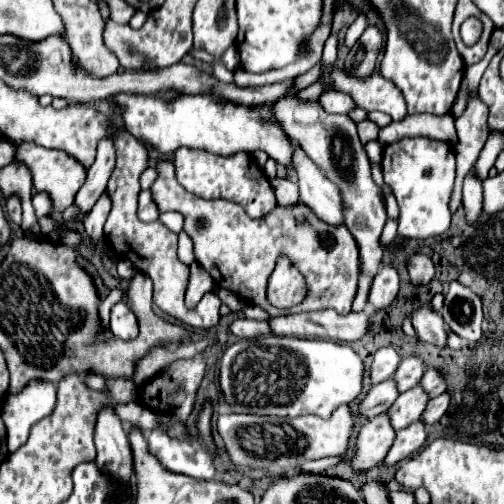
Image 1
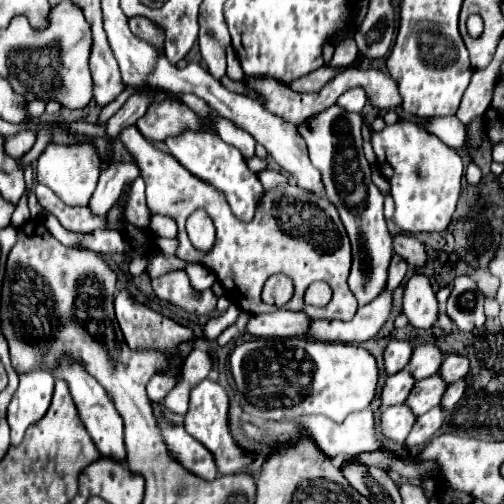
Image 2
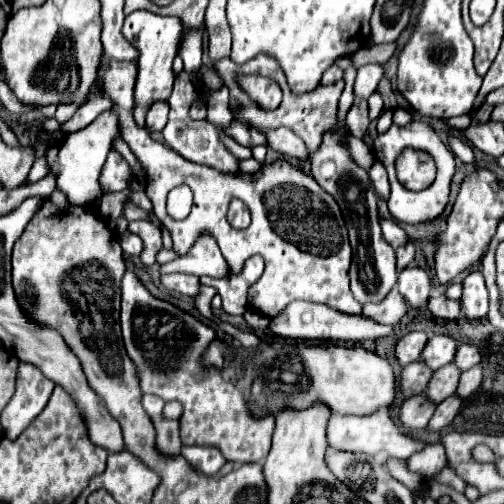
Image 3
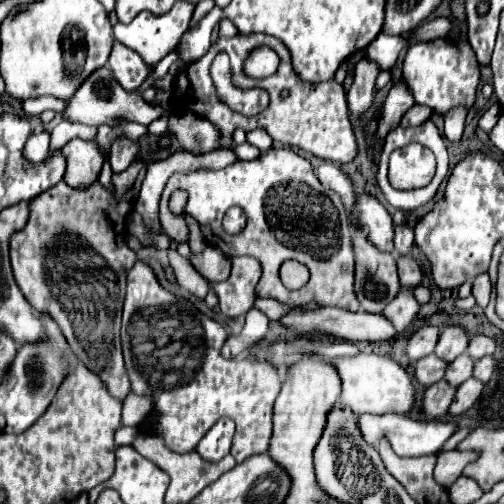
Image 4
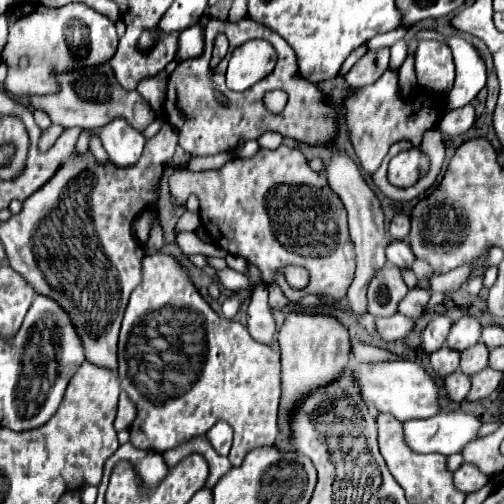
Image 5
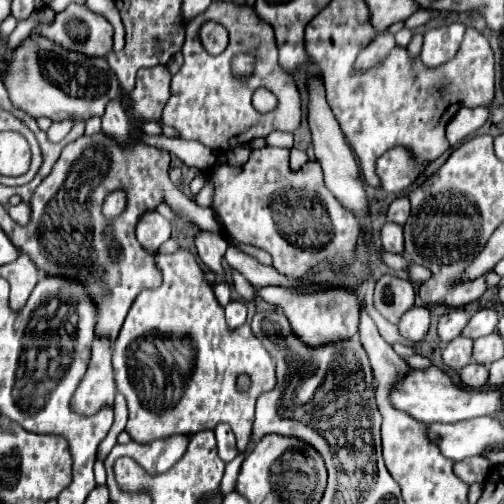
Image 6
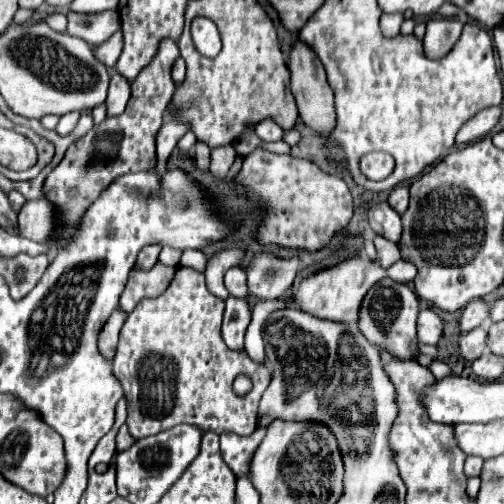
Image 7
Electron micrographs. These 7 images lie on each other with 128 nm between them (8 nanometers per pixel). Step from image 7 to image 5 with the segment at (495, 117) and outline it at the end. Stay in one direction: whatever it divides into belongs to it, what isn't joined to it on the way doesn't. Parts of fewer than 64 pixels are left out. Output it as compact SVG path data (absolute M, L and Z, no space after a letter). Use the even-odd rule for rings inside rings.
M468 104L464 108L458 108L458 110L448 112L440 120L438 130L442 132L444 138L454 138L454 136L462 136L472 124L474 124L474 108Z

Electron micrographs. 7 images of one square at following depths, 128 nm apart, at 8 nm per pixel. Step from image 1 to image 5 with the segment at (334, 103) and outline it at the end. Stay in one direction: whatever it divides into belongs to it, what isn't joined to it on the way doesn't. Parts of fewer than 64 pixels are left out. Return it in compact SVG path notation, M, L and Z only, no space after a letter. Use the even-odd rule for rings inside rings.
M418 30L416 40L440 40L448 44L456 62L456 84L444 100L444 112L464 108L486 86L486 66L478 52L462 36L444 36L436 30Z

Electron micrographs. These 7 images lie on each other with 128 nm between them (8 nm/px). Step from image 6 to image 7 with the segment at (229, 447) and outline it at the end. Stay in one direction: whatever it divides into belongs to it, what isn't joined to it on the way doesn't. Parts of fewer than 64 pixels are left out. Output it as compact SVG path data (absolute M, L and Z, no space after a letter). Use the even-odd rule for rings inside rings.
M258 428L252 436L238 436L234 432L222 432L220 434L222 458L238 478L248 474L248 468L250 468L248 460L252 458L254 450L262 442L264 434L266 434L266 428Z

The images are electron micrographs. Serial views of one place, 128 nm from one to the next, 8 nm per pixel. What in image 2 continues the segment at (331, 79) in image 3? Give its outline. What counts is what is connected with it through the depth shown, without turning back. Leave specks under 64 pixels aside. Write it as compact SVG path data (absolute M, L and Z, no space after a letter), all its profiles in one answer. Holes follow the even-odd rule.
M322 66L322 68L314 70L314 72L310 72L310 76L302 76L300 80L292 80L292 84L288 84L288 88L294 90L294 92L308 92L308 90L314 92L320 86L324 86L340 70L342 68L326 68L326 66Z

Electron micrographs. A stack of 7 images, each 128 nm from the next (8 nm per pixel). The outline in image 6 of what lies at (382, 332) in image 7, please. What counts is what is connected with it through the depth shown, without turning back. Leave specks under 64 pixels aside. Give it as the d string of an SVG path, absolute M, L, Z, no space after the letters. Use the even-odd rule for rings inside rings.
M384 274L376 280L374 308L392 324L398 324L400 316L414 306L414 288L408 278Z

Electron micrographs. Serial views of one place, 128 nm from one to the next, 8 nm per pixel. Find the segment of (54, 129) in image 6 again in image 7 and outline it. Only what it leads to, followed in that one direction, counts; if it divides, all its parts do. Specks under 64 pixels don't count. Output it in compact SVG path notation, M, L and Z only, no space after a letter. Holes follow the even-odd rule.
M68 112L68 114L64 114L64 116L60 118L58 126L56 126L56 132L58 132L60 136L68 136L68 134L74 130L74 126L78 124L78 118L80 118L80 112Z

